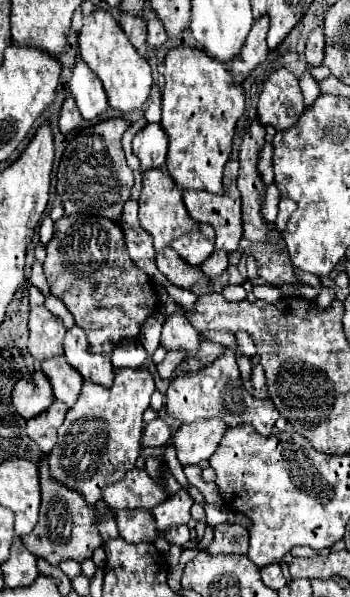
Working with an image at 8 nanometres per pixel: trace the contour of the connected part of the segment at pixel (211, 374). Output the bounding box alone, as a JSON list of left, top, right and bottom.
[166,350,278,436]

